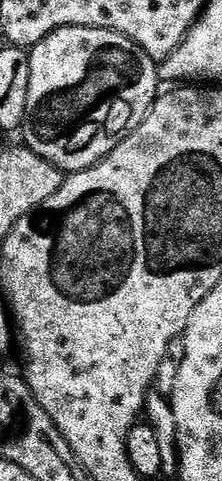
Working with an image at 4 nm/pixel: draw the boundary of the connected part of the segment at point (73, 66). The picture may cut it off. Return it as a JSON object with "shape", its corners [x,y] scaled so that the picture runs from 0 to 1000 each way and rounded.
{"shape":[[[266,58],[135,102],[135,189],[99,260],[104,297],[207,337],[320,362],[473,333],[635,258],[712,198],[712,133],[586,79],[455,58]]]}

